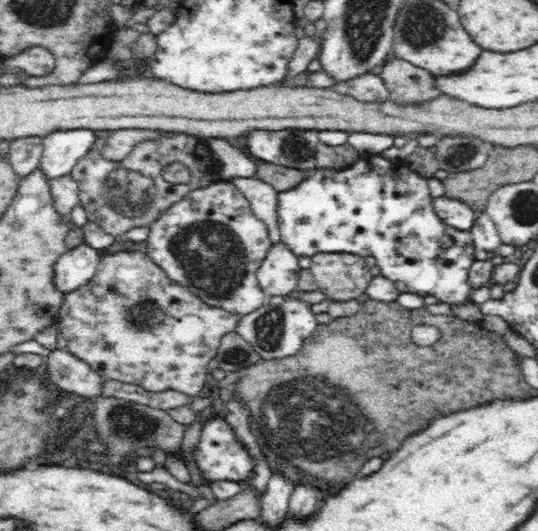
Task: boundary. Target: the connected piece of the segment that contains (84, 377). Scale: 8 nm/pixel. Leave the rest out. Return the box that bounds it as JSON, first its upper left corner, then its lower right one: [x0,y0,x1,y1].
[44,349,105,399]

